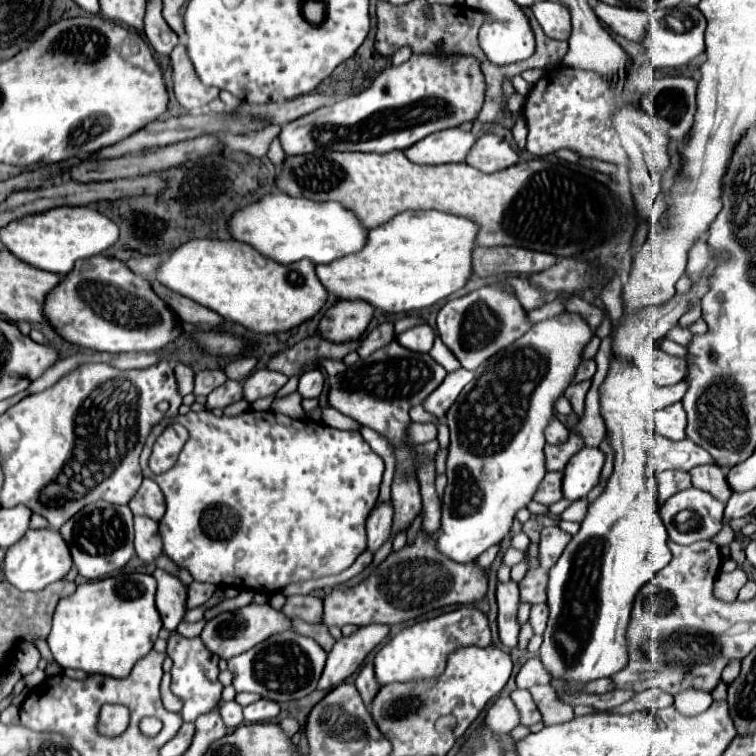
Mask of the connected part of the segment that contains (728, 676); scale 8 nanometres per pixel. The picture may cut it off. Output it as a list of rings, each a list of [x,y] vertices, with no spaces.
[[[740,659],[730,661],[730,663],[724,667],[724,671],[722,671],[722,679],[724,679],[726,683],[732,683],[732,681],[738,677],[738,673],[740,673],[740,665],[742,665]]]

